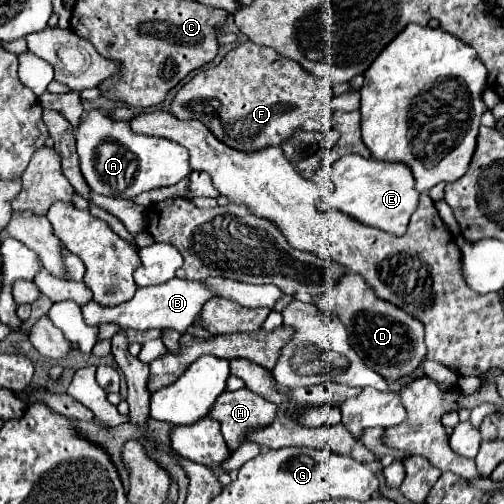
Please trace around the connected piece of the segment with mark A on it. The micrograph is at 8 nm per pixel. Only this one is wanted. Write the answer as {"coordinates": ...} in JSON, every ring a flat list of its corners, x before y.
{"coordinates":[[90,110,82,116,80,124,74,128,82,176,90,190,114,196,132,198,154,188,172,186,186,178,190,172,188,150,168,138,154,138,138,134,130,128,130,122,112,120,104,110]]}

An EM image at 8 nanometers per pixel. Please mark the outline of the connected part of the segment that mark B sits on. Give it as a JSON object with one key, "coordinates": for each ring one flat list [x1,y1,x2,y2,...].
{"coordinates":[[172,278,172,280,168,280,166,284,160,284,160,286,138,288,132,300,128,300,124,304,118,304,118,306,104,306,104,304,98,304,98,302,90,300,88,304,82,306,82,318,90,326,100,326,100,324,112,322,120,328,134,328,134,330,172,328,180,334,186,334,188,326,198,316,204,302,210,300,212,296,216,296,216,294,210,292,208,288,204,288,200,282]]}

